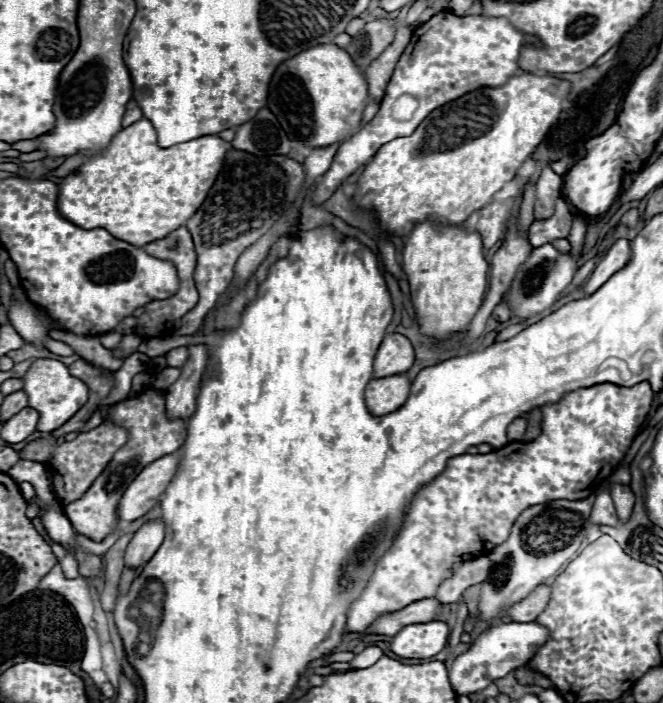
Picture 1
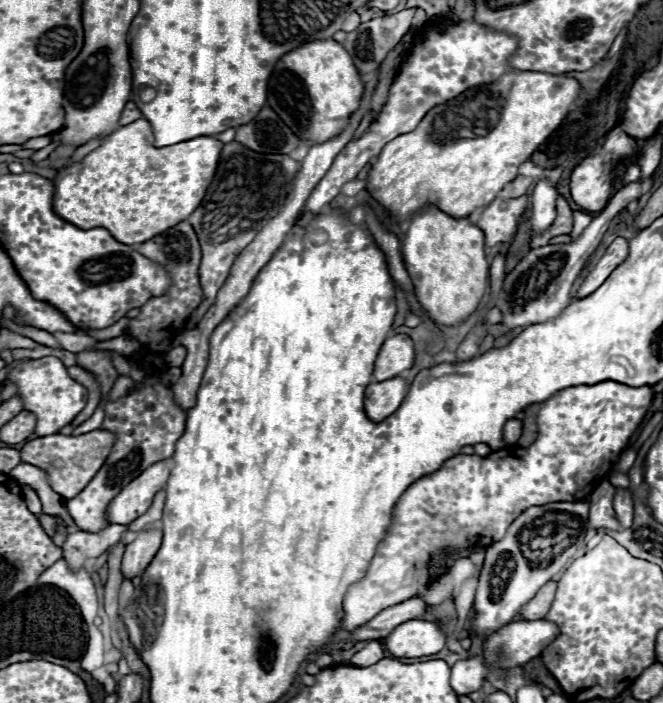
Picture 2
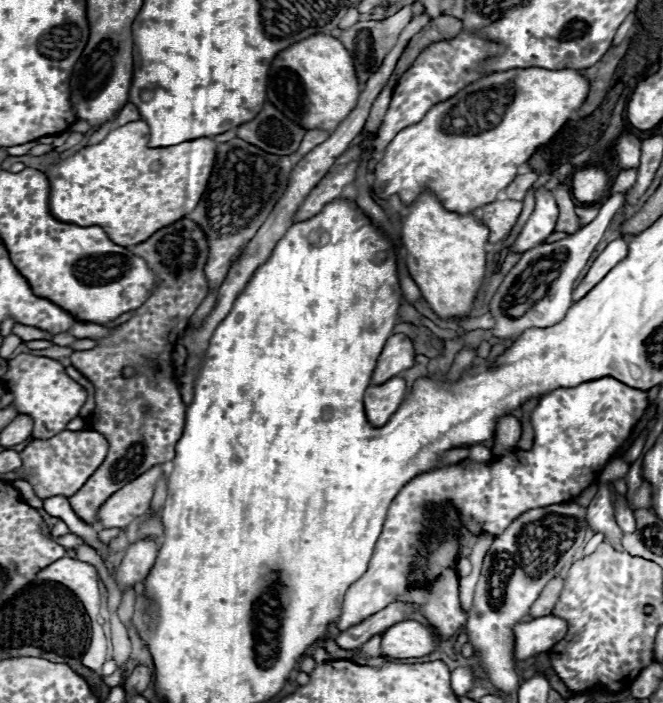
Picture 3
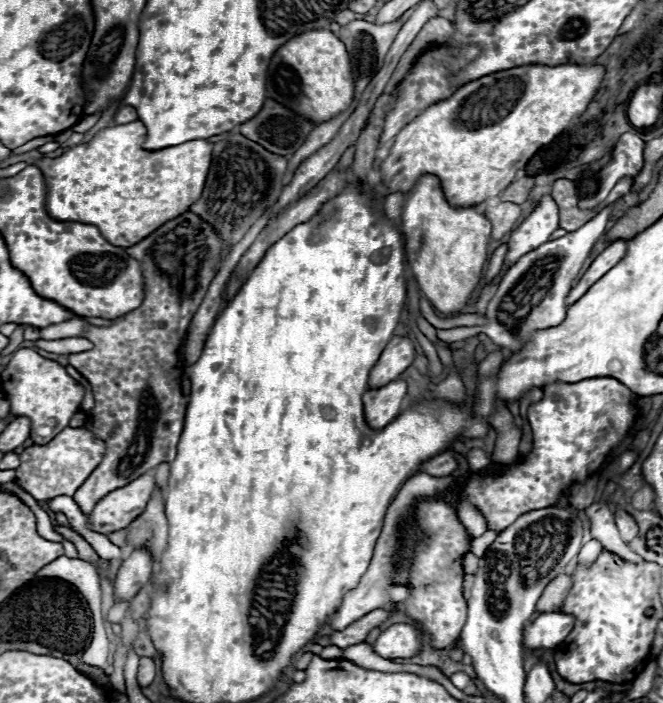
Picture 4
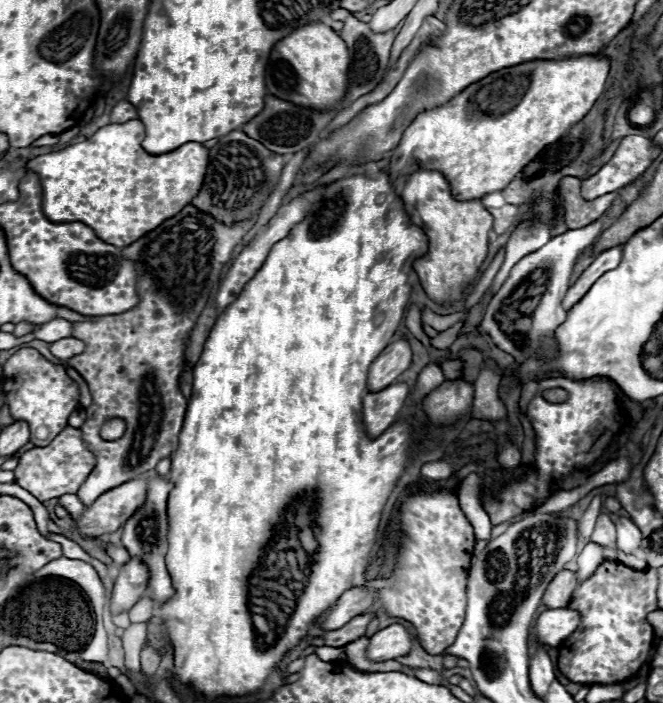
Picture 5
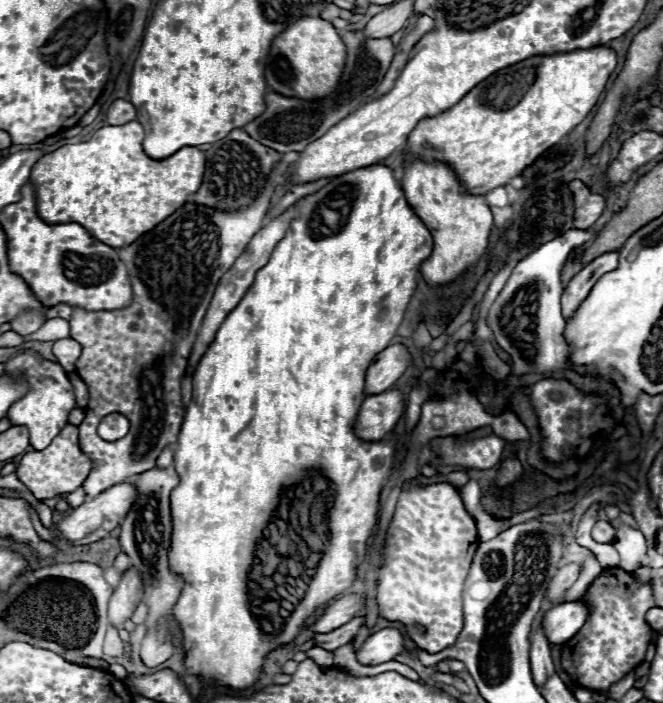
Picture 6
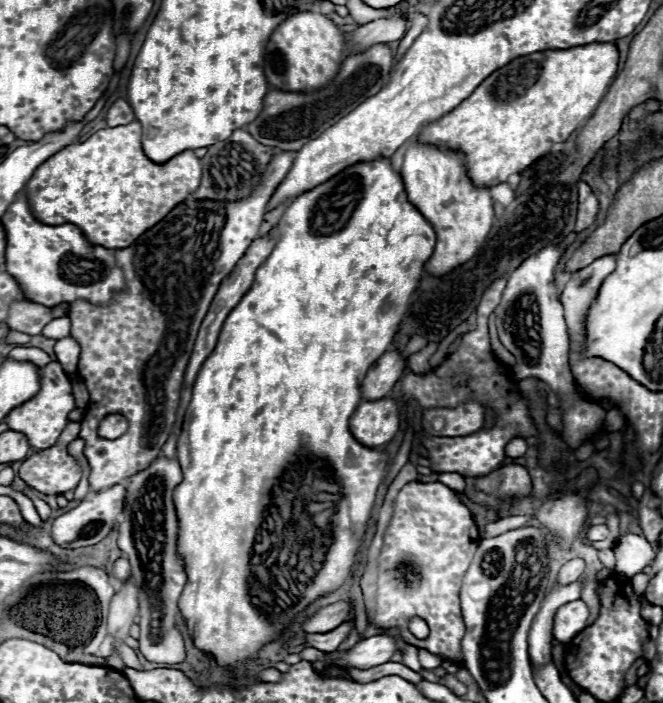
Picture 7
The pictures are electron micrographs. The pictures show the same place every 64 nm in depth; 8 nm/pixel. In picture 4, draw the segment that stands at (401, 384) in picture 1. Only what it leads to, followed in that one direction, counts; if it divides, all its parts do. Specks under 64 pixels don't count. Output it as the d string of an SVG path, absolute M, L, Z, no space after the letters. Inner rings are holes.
M394 380L378 390L368 390L364 394L364 414L368 426L380 430L386 424L390 424L400 412L400 402L404 394L406 394L404 380Z

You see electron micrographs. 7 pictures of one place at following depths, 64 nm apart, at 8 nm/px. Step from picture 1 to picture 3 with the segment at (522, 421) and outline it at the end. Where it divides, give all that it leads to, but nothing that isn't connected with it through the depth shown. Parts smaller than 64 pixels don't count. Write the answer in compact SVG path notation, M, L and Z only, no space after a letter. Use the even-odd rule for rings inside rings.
M514 416L500 418L498 426L496 426L496 444L494 444L492 452L496 456L512 452L520 440L520 432L522 432L522 426Z

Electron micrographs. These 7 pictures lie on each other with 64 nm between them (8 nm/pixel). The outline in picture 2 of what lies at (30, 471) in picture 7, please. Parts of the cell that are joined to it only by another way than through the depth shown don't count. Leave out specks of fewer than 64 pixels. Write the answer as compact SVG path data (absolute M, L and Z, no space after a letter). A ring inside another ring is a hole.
M102 428L80 434L80 436L52 434L52 436L42 436L42 438L30 440L20 450L20 454L22 454L22 462L34 464L44 470L54 492L58 492L62 498L70 500L76 494L80 494L88 486L88 482L94 478L94 474L104 466L116 440L118 440L118 436L114 432L108 432Z

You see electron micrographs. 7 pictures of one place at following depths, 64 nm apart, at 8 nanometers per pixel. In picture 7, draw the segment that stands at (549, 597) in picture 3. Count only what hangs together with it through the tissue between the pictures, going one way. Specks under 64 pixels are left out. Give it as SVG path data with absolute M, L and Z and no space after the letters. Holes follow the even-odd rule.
M574 558L574 560L566 562L566 564L560 568L556 582L562 584L562 586L564 586L564 584L570 584L570 582L576 582L576 580L580 580L580 576L582 576L584 572L586 572L586 564L584 564L584 560Z

